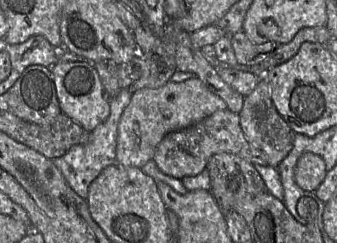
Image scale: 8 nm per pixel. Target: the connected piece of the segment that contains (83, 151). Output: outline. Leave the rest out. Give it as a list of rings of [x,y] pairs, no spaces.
[[[121,89],[116,96],[110,99],[110,114],[108,118],[90,132],[88,141],[84,144],[73,145],[63,156],[52,159],[69,186],[84,199],[87,199],[90,183],[100,172],[105,167],[118,163],[116,159],[118,125],[121,115],[130,103],[131,98],[132,92],[129,89]]]

